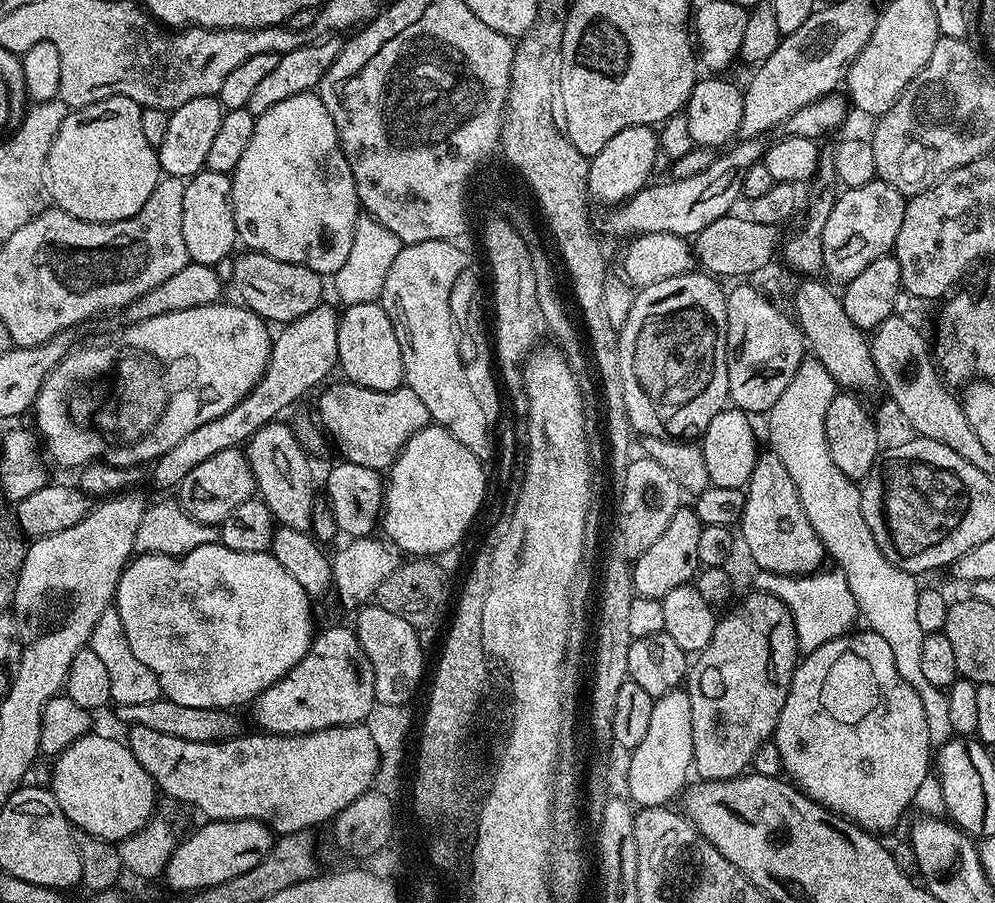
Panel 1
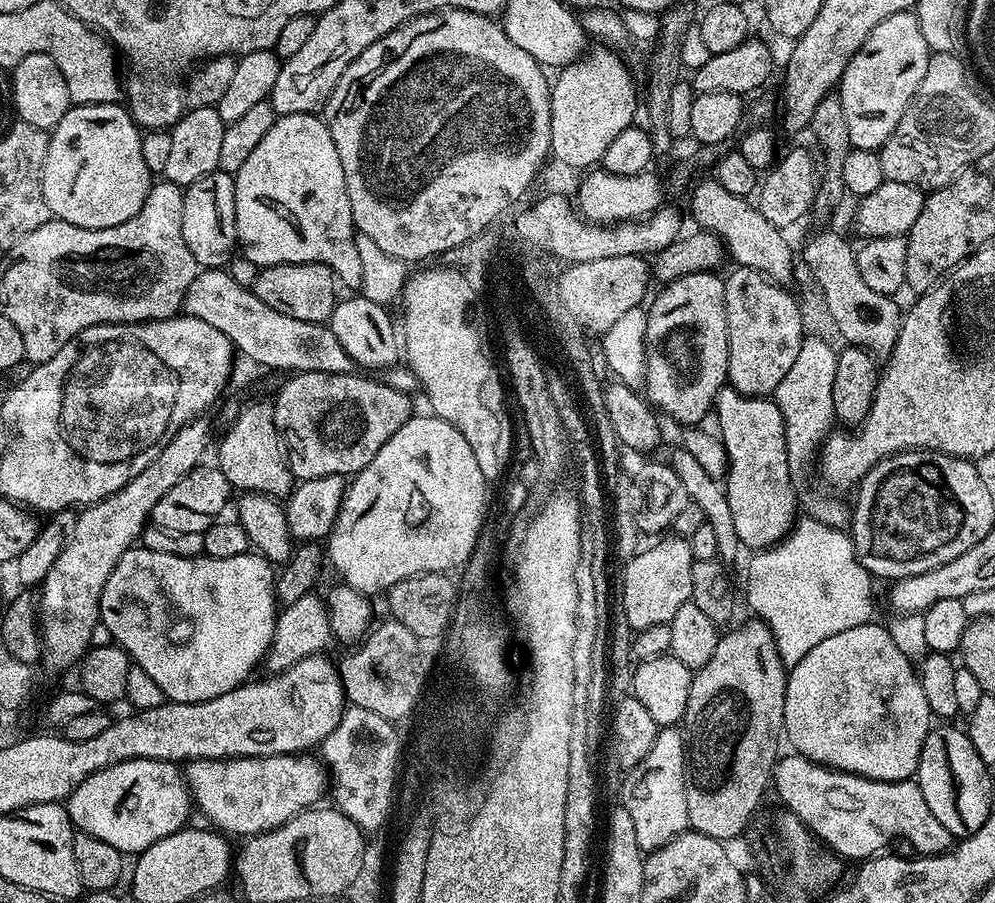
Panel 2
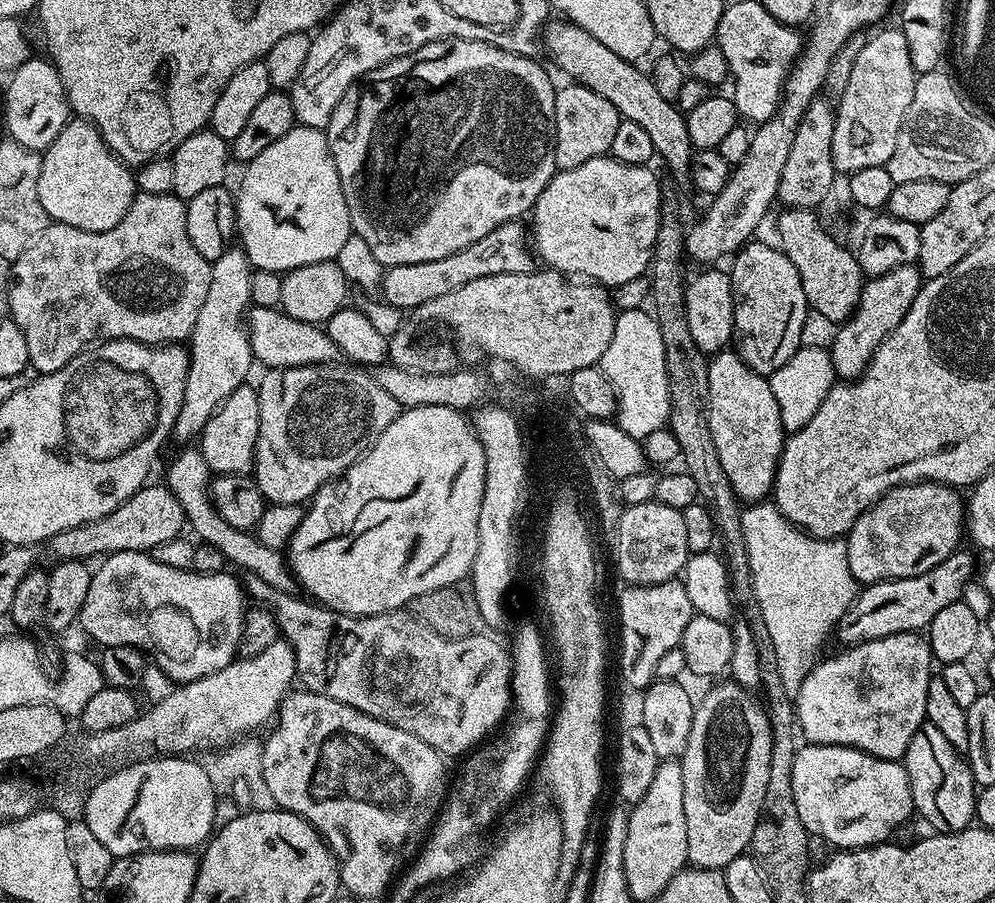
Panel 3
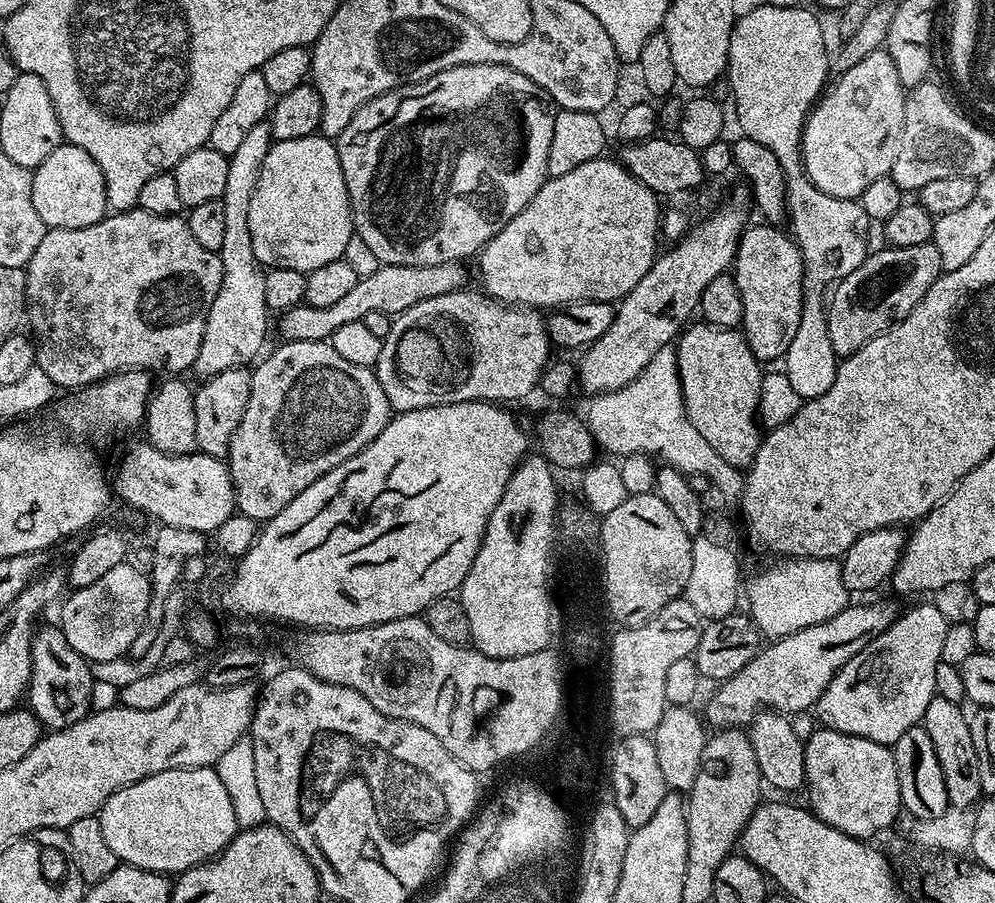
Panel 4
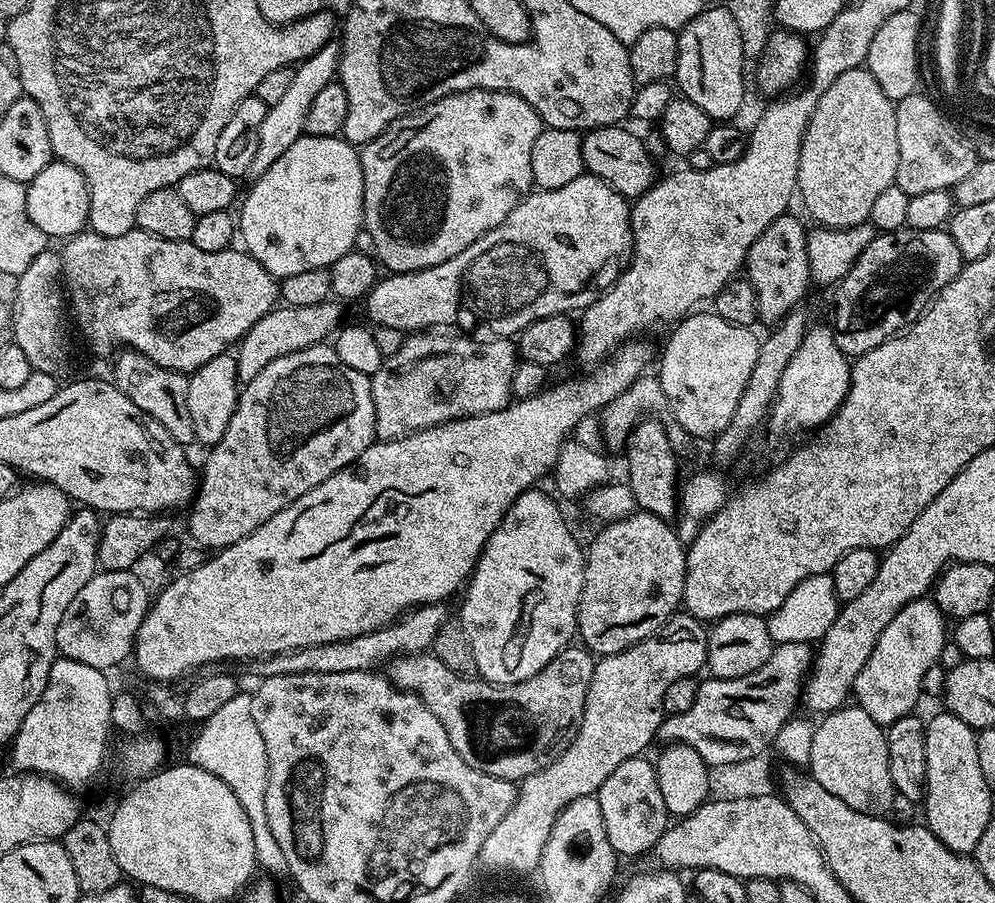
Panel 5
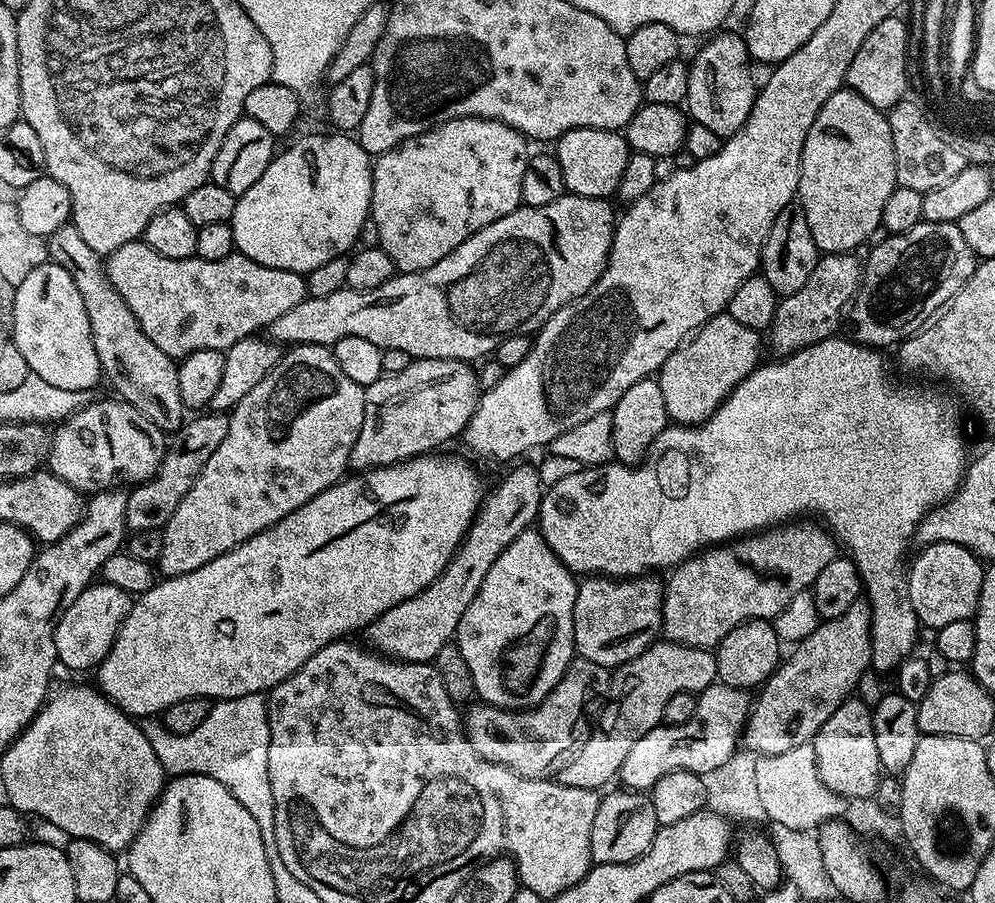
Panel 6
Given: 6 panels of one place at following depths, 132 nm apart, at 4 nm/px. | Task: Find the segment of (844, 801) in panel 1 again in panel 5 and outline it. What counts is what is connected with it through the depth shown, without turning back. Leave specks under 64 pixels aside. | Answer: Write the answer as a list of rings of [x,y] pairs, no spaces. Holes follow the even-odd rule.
[[[923,599],[912,600],[905,608],[898,610],[898,614],[894,614],[894,618],[890,618],[890,626],[886,626],[886,630],[882,630],[874,650],[870,650],[870,658],[866,658],[866,666],[862,666],[858,678],[852,684],[852,696],[855,703],[862,710],[866,710],[866,714],[870,714],[870,718],[874,718],[874,722],[878,722],[882,726],[898,722],[898,718],[909,715],[915,709],[912,707],[915,706],[916,699],[921,699],[922,696],[922,678],[926,674],[926,670],[930,670],[930,666],[938,663],[946,643],[944,613],[940,611],[940,607],[935,602],[928,603],[929,605],[924,603],[928,602]]]

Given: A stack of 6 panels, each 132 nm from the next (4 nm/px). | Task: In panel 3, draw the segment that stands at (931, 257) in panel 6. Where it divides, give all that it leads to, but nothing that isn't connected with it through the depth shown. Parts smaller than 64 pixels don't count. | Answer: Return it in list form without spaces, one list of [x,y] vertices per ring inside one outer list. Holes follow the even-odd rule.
[[[916,264],[898,266],[881,276],[865,279],[856,308],[852,315],[837,327],[840,329],[837,330],[832,344],[830,343],[832,365],[841,381],[856,380],[864,375],[878,346],[890,335],[894,326],[898,326],[902,318],[906,318],[906,310],[910,310],[914,298],[918,298],[921,283],[920,269]]]

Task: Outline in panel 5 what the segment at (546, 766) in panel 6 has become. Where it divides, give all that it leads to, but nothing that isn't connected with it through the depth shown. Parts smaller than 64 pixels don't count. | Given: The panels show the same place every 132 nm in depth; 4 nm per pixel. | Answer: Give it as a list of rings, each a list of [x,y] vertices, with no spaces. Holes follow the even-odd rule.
[[[569,646],[528,680],[517,684],[492,684],[489,680],[459,676],[454,670],[442,666],[437,656],[415,652],[393,658],[387,665],[386,676],[392,681],[393,688],[415,694],[430,710],[430,714],[442,722],[446,738],[450,738],[450,746],[454,746],[454,750],[458,750],[458,754],[467,764],[474,766],[474,770],[482,770],[482,774],[490,774],[494,778],[519,782],[550,766],[550,762],[558,759],[562,750],[566,750],[566,746],[570,746],[576,737],[586,710],[586,694],[595,665],[593,653],[587,648]]]

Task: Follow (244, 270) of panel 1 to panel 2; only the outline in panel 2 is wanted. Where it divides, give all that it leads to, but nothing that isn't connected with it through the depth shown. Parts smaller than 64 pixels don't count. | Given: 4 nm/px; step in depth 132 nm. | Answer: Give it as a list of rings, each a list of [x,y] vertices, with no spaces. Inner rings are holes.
[[[275,264],[260,268],[251,290],[266,306],[287,314],[290,318],[302,318],[302,322],[323,324],[331,321],[332,311],[338,303],[338,277],[325,264]]]

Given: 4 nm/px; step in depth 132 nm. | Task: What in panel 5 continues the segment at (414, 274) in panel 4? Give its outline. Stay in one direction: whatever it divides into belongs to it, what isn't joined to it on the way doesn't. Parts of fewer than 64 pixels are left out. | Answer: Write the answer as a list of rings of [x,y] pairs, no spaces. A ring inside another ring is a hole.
[[[329,298],[318,302],[318,306],[284,304],[270,309],[262,318],[258,318],[258,322],[254,322],[254,326],[250,326],[250,330],[238,341],[238,347],[234,352],[238,378],[241,382],[258,378],[258,374],[262,374],[262,370],[270,366],[270,362],[286,358],[286,354],[294,354],[298,350],[306,350],[315,344],[325,343],[330,334],[341,327],[345,319],[344,308],[345,305],[341,301]]]

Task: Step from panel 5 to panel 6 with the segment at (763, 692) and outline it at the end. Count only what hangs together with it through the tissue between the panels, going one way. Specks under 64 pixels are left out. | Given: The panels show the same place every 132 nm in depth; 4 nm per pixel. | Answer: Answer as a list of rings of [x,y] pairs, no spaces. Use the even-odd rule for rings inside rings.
[[[719,682],[711,684],[705,692],[696,696],[696,709],[687,722],[661,722],[654,730],[638,738],[626,762],[622,762],[619,783],[624,783],[621,785],[633,792],[647,793],[656,785],[658,778],[666,778],[666,774],[674,774],[675,771],[703,774],[725,765],[741,747],[749,711],[750,696],[745,689]]]

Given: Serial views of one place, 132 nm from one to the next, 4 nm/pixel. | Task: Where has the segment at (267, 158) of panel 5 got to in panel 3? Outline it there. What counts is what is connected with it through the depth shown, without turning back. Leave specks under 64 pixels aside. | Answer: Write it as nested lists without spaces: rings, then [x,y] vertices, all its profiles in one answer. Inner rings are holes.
[[[233,246],[222,254],[222,258],[211,261],[210,290],[206,302],[198,310],[198,322],[188,348],[188,373],[182,398],[182,410],[178,410],[175,439],[192,442],[203,432],[206,422],[220,409],[220,404],[234,394],[249,379],[248,371],[254,365],[252,347],[246,327],[246,313],[252,304],[250,278],[253,269],[248,263],[248,255],[239,246]]]

